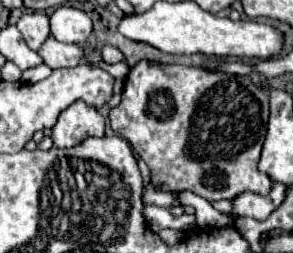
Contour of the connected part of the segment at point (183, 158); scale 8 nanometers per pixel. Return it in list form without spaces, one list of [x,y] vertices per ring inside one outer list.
[[[140,60],[126,76],[126,84],[124,84],[124,92],[122,92],[122,102],[110,110],[110,126],[112,130],[126,138],[130,142],[130,146],[134,148],[134,152],[148,164],[150,172],[152,172],[152,182],[160,184],[162,188],[172,188],[172,190],[192,190],[198,196],[206,198],[206,200],[232,200],[234,196],[238,196],[244,190],[256,192],[256,194],[268,194],[272,180],[268,178],[268,174],[258,170],[258,158],[260,158],[260,150],[264,144],[264,136],[266,136],[266,126],[268,126],[268,94],[256,86],[250,76],[234,76],[234,74],[226,74],[226,72],[208,72],[204,68],[192,68],[192,66],[180,66],[180,64],[164,64],[164,62],[152,62],[152,60]]]

